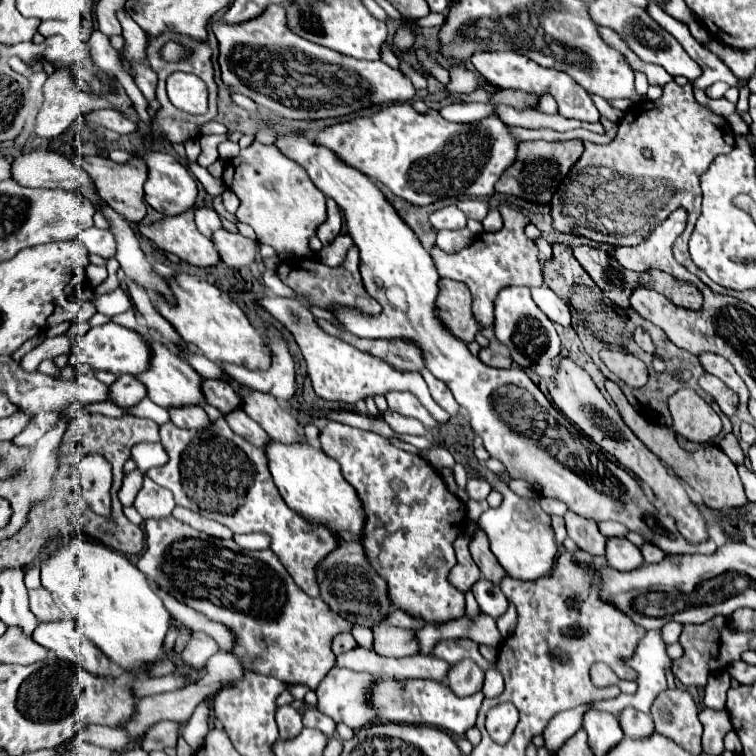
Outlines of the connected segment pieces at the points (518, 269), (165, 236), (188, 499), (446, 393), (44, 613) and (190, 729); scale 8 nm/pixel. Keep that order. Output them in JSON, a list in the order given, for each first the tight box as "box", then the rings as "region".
[{"box":[430,206,542,328],"region":[[[500,206],[498,210],[504,218],[504,226],[500,232],[494,232],[494,234],[482,232],[480,236],[474,238],[474,242],[470,246],[462,248],[460,252],[454,252],[454,254],[448,254],[448,252],[440,250],[438,246],[434,246],[430,250],[430,256],[432,256],[440,276],[460,280],[470,288],[472,314],[474,314],[474,320],[478,322],[480,328],[494,326],[494,314],[492,314],[494,298],[504,286],[532,288],[532,286],[542,284],[542,266],[538,260],[538,248],[530,238],[526,238],[524,230],[522,230],[530,220],[522,212],[512,210],[508,206]]]},{"box":[138,212,220,268],"region":[[[192,212],[174,218],[164,218],[150,225],[139,225],[138,230],[143,236],[148,236],[152,242],[156,242],[160,250],[172,252],[192,266],[210,268],[220,264],[216,246],[198,232],[198,228],[194,226]]]},{"box":[148,418,336,598],"region":[[[224,418],[202,430],[176,428],[172,422],[160,426],[162,446],[168,462],[150,468],[148,476],[174,494],[178,506],[194,510],[210,520],[216,520],[236,532],[266,532],[272,540],[270,550],[286,566],[294,582],[312,598],[320,596],[316,580],[318,564],[334,550],[336,542],[324,524],[306,520],[296,510],[288,508],[266,466],[262,448],[252,446],[242,436],[234,434]]]},{"box":[420,370,460,416],"region":[[[422,370],[420,374],[424,376],[424,380],[426,380],[428,388],[430,388],[430,394],[432,394],[432,398],[434,398],[434,402],[436,402],[438,406],[442,406],[450,416],[456,416],[460,406],[458,406],[458,402],[454,400],[450,388],[448,388],[446,384],[442,384],[442,380],[438,380],[436,376],[432,376],[428,370]]]},{"box":[28,588,64,622],"region":[[[44,588],[28,590],[28,596],[30,596],[30,610],[40,622],[58,620],[58,618],[64,616],[62,610],[54,604],[54,598],[52,598],[52,594],[48,590],[44,590]]]},{"box":[182,702,208,750],"region":[[[200,702],[196,706],[194,714],[190,716],[190,720],[184,724],[182,736],[194,750],[198,750],[202,746],[206,734],[208,734],[208,706],[206,706],[206,702]]]}]

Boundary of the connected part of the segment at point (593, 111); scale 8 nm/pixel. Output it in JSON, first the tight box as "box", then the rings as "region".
{"box":[470,52,600,122],"region":[[[482,52],[482,54],[474,54],[474,58],[470,62],[474,64],[476,72],[480,72],[490,84],[494,84],[500,90],[524,90],[530,94],[550,94],[558,102],[560,116],[586,120],[586,122],[600,120],[600,112],[594,106],[590,94],[578,82],[574,82],[574,78],[562,74],[560,70],[542,68],[536,62],[532,62],[530,58],[526,58],[522,54],[514,54],[514,52]]]}

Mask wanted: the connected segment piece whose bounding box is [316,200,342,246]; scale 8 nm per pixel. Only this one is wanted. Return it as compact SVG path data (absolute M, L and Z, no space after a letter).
M328 200L328 218L318 226L316 236L320 238L320 242L326 246L330 244L338 234L341 232L342 216L340 208L334 200Z

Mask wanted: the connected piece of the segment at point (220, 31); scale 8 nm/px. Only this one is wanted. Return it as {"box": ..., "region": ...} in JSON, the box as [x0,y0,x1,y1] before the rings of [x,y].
{"box":[214,6,416,120],"region":[[[268,6],[262,14],[256,18],[250,18],[240,24],[226,24],[226,22],[214,22],[214,36],[220,42],[220,68],[222,68],[222,80],[226,86],[232,86],[240,94],[252,98],[258,106],[270,110],[272,114],[286,118],[286,120],[324,120],[324,118],[340,118],[348,114],[356,114],[364,108],[372,108],[384,102],[406,102],[416,96],[416,88],[412,82],[402,76],[400,70],[390,68],[382,60],[368,62],[368,60],[356,60],[350,56],[344,56],[340,52],[328,50],[324,46],[312,44],[296,34],[292,34],[286,28],[286,14],[284,6]]]}

